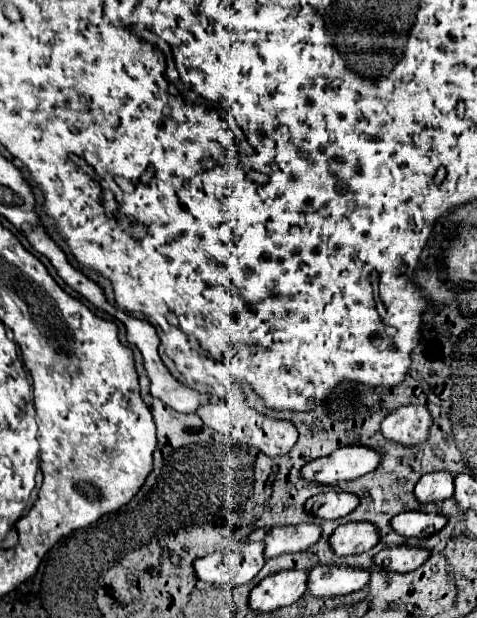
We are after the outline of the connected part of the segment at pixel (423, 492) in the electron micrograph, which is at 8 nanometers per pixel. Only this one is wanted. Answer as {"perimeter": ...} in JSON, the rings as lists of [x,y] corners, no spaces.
{"perimeter":[[[446,470],[424,474],[414,490],[420,502],[440,502],[454,494],[454,476]]]}

